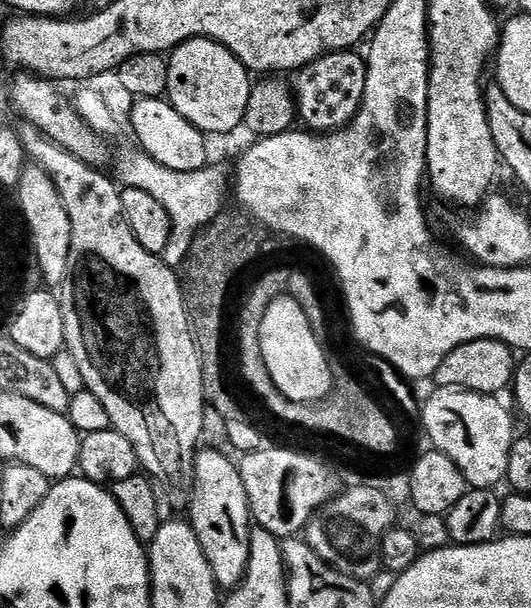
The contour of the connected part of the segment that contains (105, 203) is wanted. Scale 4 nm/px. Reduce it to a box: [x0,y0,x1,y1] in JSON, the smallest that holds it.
[22,126,206,504]

